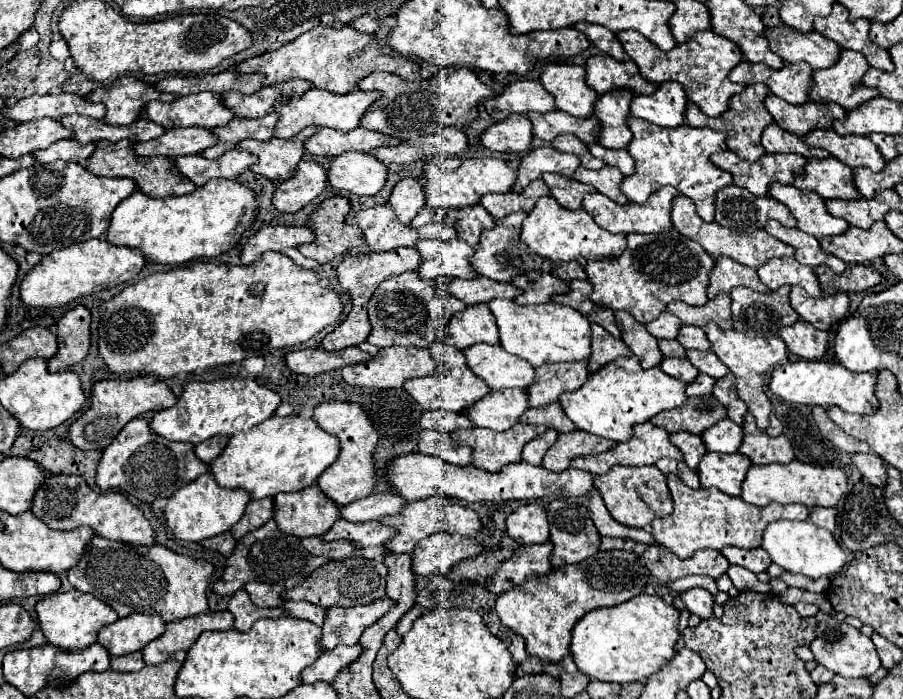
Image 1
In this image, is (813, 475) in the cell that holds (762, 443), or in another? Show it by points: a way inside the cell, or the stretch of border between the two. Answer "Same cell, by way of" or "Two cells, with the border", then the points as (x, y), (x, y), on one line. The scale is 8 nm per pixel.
Two cells, with the border (753, 465), (765, 466), (766, 464), (773, 463), (787, 464), (788, 462), (792, 462), (792, 460), (795, 459)

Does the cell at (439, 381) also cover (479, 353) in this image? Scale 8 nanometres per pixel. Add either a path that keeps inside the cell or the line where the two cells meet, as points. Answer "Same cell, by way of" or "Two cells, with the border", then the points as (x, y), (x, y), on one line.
Two cells, with the border (463, 351), (468, 368), (478, 378), (481, 378), (491, 391)

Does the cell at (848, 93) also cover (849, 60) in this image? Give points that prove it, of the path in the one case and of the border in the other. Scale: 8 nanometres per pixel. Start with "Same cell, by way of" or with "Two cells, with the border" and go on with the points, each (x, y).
Same cell, by way of (841, 75)

